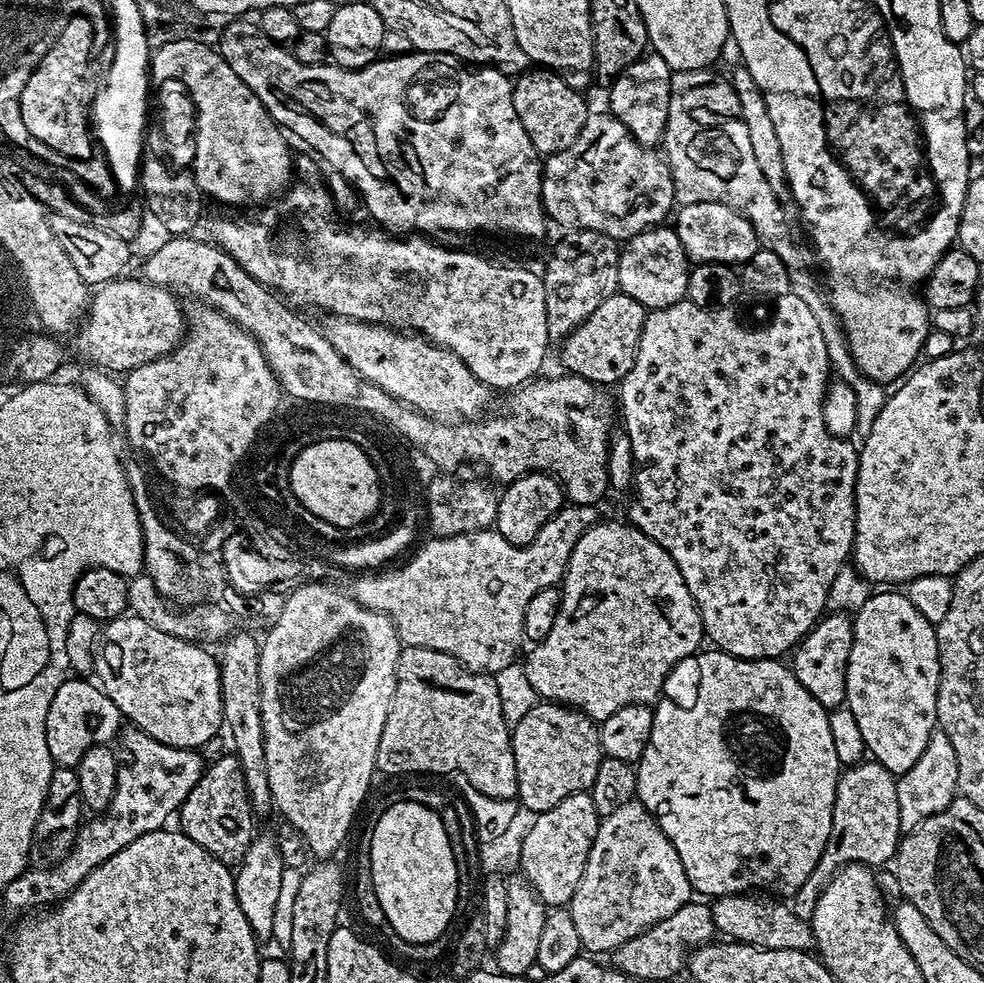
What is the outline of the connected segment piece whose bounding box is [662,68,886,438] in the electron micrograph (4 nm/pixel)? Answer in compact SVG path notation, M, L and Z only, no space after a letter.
M707 68L672 73L670 114L666 118L662 152L674 178L677 205L722 202L722 206L730 206L746 217L750 226L754 226L761 245L774 250L774 254L782 258L786 275L790 278L790 292L798 294L798 298L802 298L804 305L813 312L814 319L822 330L822 338L826 338L826 350L832 363L831 371L837 379L846 382L846 386L850 386L854 394L855 435L862 438L870 434L870 426L874 426L874 418L878 418L884 405L885 385L871 380L858 370L854 354L850 354L844 328L832 312L817 275L815 278L808 266L809 253L802 252L796 245L791 226L784 224L785 205L770 190L770 185L754 158L749 131L740 113L738 94L728 78L722 78L716 70Z

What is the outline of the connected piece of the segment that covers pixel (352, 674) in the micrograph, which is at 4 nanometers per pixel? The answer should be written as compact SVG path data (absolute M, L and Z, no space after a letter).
M304 584L288 596L284 609L276 616L268 637L262 640L260 647L261 678L261 716L264 731L266 770L269 771L269 784L272 791L275 811L284 815L283 819L292 824L306 838L308 851L316 858L332 858L344 844L352 823L356 820L356 811L364 804L368 796L368 787L372 784L372 775L377 775L376 755L378 742L382 738L382 726L386 726L386 714L396 689L396 667L400 657L400 637L396 635L396 624L386 614L370 610L359 604L347 591L339 592L332 584Z

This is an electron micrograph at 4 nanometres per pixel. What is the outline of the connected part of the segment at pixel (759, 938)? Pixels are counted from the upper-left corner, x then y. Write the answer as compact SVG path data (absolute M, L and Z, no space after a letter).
M756 895L721 896L711 905L712 917L721 937L729 941L739 941L741 944L752 944L754 947L774 950L785 948L807 952L813 947L812 926L809 921L794 918L791 907L785 901L784 904L780 901L783 899Z

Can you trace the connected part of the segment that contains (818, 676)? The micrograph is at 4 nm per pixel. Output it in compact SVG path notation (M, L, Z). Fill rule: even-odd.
M843 612L825 614L817 620L808 635L796 645L790 656L792 673L829 710L841 707L846 701L846 670L852 645L851 615ZM792 659L792 660L791 660Z

